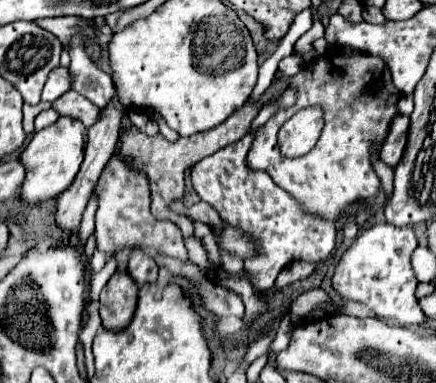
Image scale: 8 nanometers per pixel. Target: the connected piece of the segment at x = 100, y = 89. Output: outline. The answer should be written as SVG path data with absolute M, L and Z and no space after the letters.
M78 35L71 39L69 55L72 59L72 63L70 63L70 85L72 85L72 89L78 91L80 95L84 95L86 99L90 99L94 105L104 107L106 101L114 93L112 77L88 59L88 55L84 53L84 41Z

